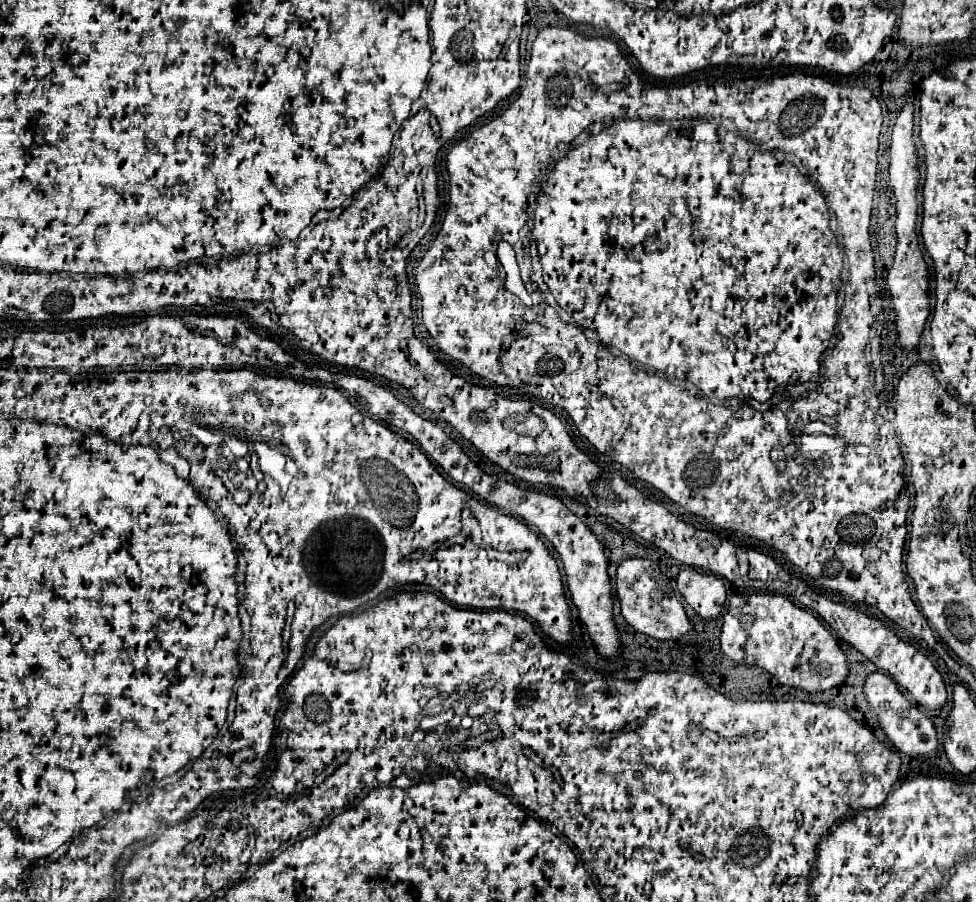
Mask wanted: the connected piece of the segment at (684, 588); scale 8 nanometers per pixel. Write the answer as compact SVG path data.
M685 566L677 575L677 589L703 619L715 619L725 609L727 589L723 577L711 571Z

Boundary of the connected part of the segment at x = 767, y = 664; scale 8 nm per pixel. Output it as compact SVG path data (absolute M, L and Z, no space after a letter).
M735 593L723 611L721 623L721 651L737 663L759 665L781 685L825 691L841 685L849 673L845 653L823 623L783 595Z

